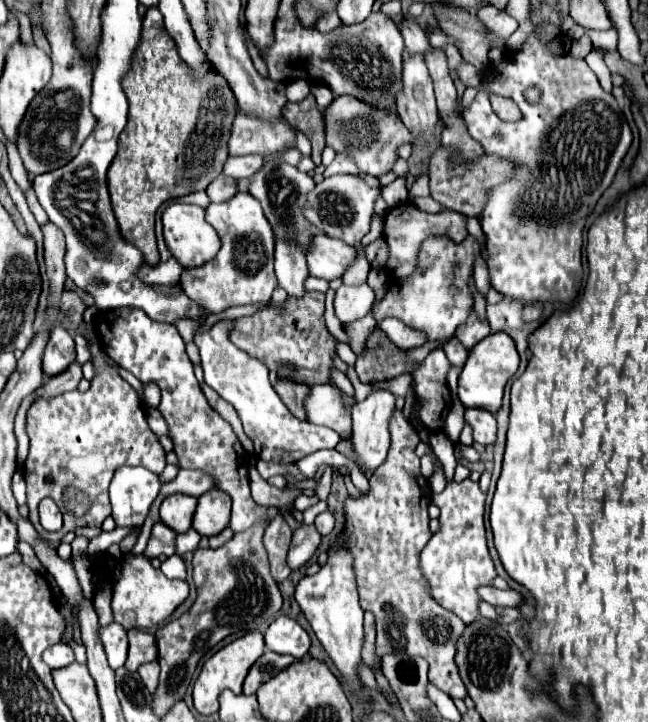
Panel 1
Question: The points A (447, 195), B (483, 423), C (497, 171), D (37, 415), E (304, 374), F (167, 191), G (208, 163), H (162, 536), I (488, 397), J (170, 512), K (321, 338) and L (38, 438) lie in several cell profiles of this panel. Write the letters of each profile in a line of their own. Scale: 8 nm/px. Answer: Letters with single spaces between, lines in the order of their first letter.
A C
B
D L
E K
F G
H
I
J

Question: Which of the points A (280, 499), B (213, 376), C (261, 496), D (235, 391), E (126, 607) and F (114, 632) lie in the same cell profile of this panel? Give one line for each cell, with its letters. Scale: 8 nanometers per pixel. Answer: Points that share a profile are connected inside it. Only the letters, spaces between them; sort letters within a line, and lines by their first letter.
A C
B D
E
F

